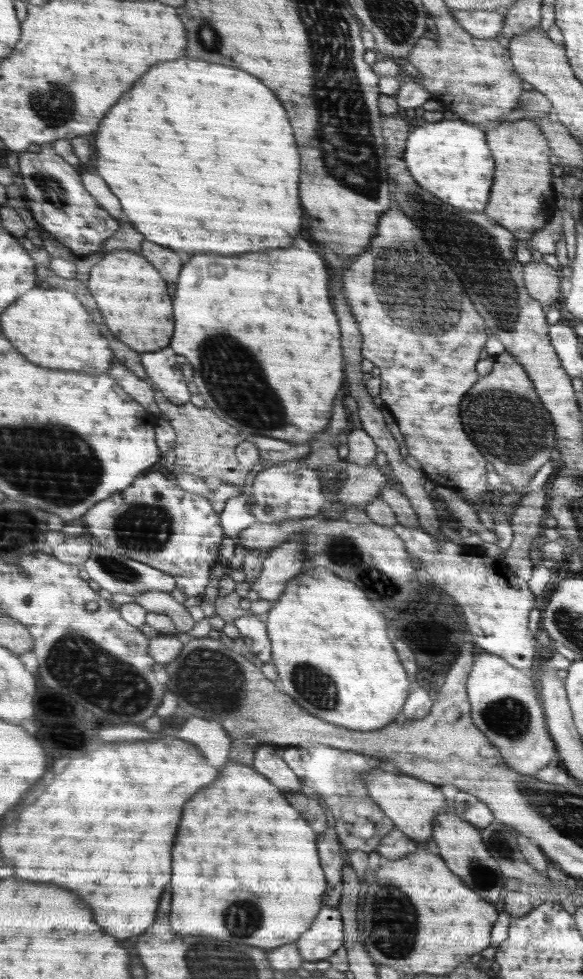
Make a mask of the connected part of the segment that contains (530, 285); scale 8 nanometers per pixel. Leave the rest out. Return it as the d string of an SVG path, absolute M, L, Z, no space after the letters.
M531 260L525 265L525 281L529 294L542 304L554 306L560 298L560 280L543 261Z

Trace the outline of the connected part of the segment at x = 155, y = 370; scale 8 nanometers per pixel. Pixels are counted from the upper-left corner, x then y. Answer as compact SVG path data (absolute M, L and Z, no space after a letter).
M171 347L142 354L144 366L154 385L174 404L185 405L192 401L192 392L184 378L178 354Z

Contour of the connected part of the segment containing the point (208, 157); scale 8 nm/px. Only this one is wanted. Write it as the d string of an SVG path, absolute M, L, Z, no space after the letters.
M192 58L160 62L104 118L96 148L98 172L110 180L134 226L166 248L242 254L286 248L300 232L300 154L286 110L268 86L234 66Z

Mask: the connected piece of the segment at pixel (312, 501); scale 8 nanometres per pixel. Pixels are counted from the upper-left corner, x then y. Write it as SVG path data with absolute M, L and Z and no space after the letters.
M284 461L254 474L251 474L249 469L247 471L252 476L249 486L252 501L247 505L247 510L260 523L272 524L316 516L329 504L322 494L321 477L317 470L300 461Z

